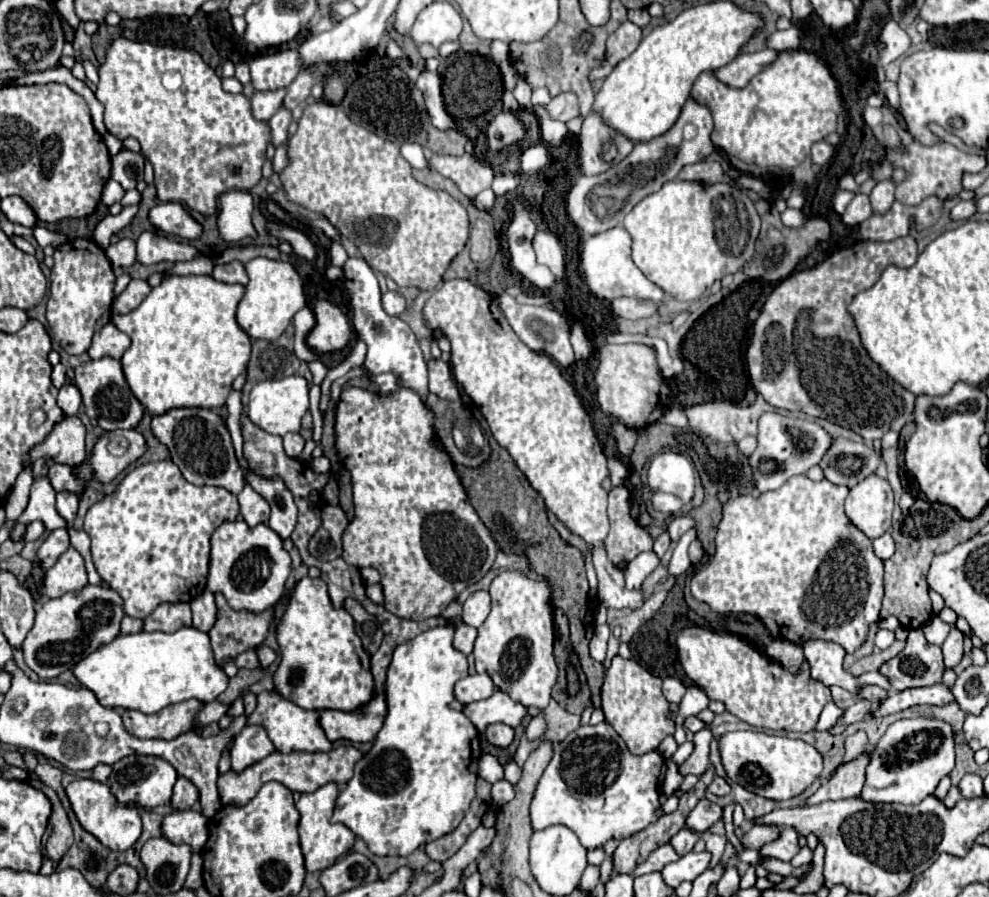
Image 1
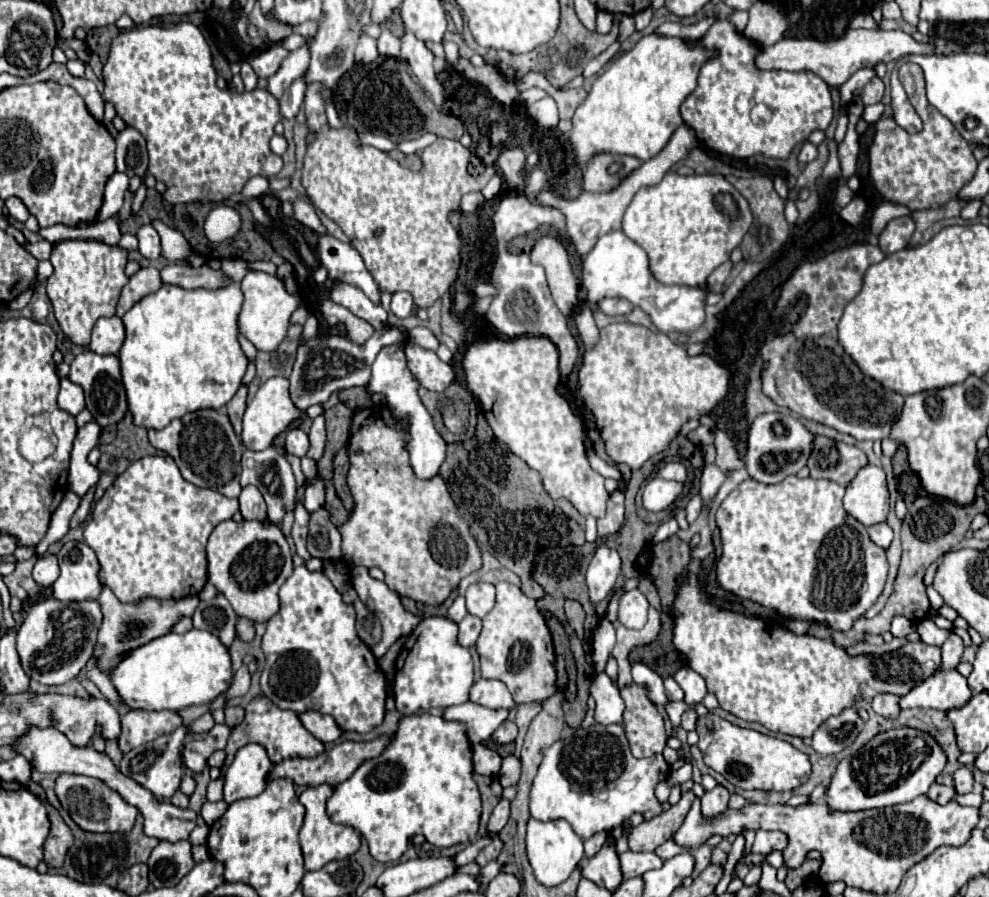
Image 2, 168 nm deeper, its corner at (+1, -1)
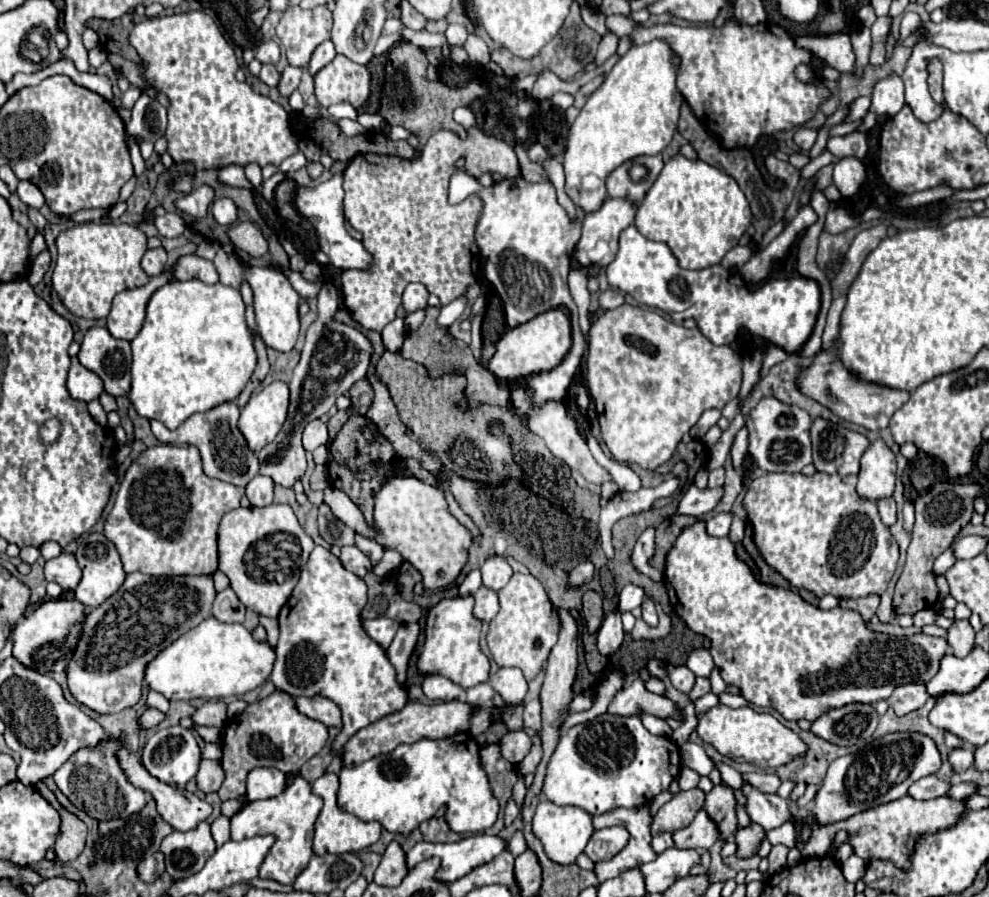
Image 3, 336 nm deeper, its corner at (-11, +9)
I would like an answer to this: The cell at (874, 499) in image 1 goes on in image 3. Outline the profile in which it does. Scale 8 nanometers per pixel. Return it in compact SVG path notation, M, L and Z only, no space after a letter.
M877 438L861 456L861 470L857 482L859 496L865 496L873 502L891 496L895 488L895 470L895 454L881 438Z

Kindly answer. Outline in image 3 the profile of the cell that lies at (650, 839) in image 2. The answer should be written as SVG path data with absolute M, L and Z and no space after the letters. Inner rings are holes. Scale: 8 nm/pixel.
M699 788L675 794L655 814L651 834L657 836L661 832L675 832L675 830L689 826L697 814L697 810L703 808L703 800L705 800L705 792ZM697 800L699 800L699 808L697 808Z

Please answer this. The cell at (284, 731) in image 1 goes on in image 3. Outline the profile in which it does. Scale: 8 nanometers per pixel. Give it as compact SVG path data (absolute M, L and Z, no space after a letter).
M275 690L271 696L253 702L245 712L231 722L227 722L223 732L223 758L221 766L225 770L223 786L219 788L219 798L241 798L245 796L245 778L249 770L255 768L277 768L281 772L297 772L307 760L311 760L329 740L327 726L303 716L289 694Z

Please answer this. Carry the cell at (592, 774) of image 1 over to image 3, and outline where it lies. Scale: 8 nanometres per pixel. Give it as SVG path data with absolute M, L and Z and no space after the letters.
M605 712L585 724L569 728L559 738L547 766L543 794L559 806L579 806L591 816L597 816L613 808L647 804L669 788L679 770L681 756L673 740L653 736L637 716L625 718Z

